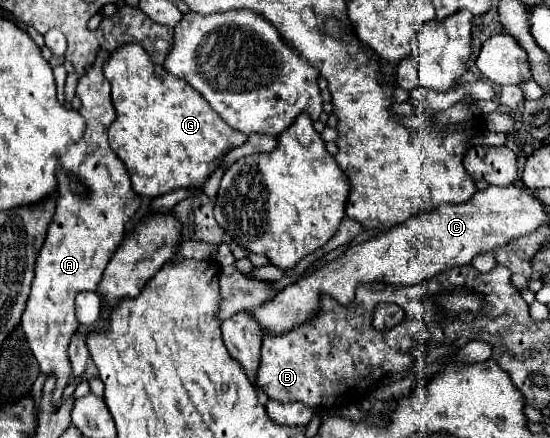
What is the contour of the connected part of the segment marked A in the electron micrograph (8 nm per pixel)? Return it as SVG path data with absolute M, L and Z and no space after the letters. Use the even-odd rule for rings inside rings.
M97 51L97 59L93 63L93 67L89 67L89 71L79 79L77 83L77 97L81 99L81 115L87 121L87 129L85 135L79 143L71 145L67 152L61 157L63 169L65 173L61 173L57 177L57 209L55 209L55 217L47 229L47 237L45 243L39 251L37 263L35 263L35 279L31 285L31 293L29 299L25 303L25 311L21 315L21 329L25 333L25 341L33 353L33 357L39 363L39 371L45 377L55 377L55 391L51 393L51 399L55 399L55 407L59 407L59 401L63 397L63 389L67 387L69 379L71 379L71 363L67 359L67 345L69 345L69 337L77 331L79 321L75 317L75 295L81 291L95 291L97 283L101 281L101 275L109 263L109 259L113 257L113 253L117 251L119 243L125 237L127 227L131 225L133 217L137 215L139 207L141 207L141 199L137 199L129 175L123 167L123 161L111 151L109 143L107 143L107 129L109 125L115 121L115 109L111 103L111 95L109 95L109 81L103 75L103 63L109 57L107 51ZM67 171L77 175L83 185L87 187L87 197L81 199L77 195L73 195L69 191L69 179L67 179Z

